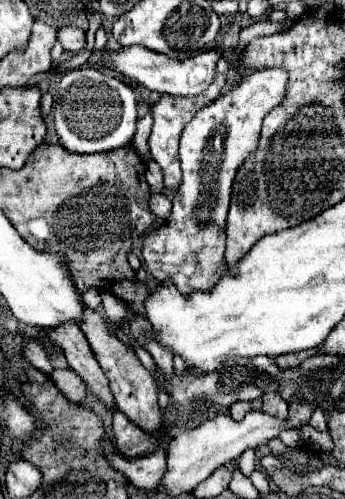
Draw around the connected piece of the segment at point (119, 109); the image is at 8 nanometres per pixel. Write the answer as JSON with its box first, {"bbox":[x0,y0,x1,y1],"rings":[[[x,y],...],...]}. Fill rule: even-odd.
{"bbox":[53,67,137,153],"rings":[[[89,67],[63,75],[55,93],[53,115],[61,145],[73,153],[103,153],[127,147],[137,131],[137,103],[131,87]]]}

